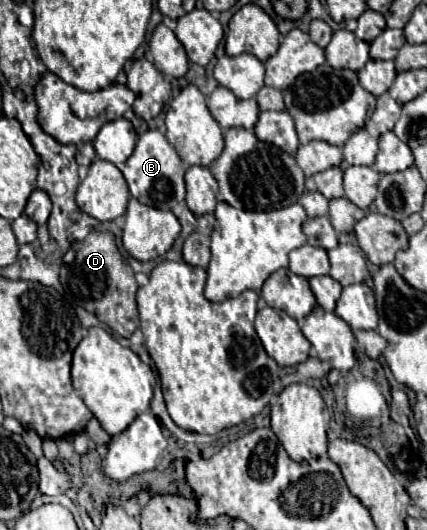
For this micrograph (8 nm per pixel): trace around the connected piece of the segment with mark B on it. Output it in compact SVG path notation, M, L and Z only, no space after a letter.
M149 129L139 137L133 155L123 163L121 173L127 179L131 195L143 205L155 209L173 209L185 199L185 165L159 129Z

